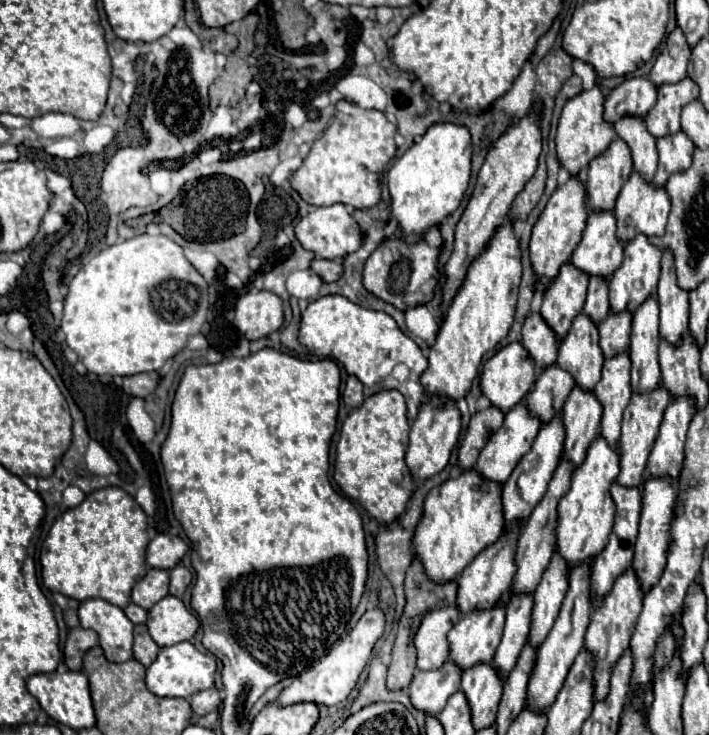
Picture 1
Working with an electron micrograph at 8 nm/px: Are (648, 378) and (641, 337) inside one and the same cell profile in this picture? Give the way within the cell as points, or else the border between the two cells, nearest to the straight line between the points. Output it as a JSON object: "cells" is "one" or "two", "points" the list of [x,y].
{"cells":"one","points":[[653,364]]}

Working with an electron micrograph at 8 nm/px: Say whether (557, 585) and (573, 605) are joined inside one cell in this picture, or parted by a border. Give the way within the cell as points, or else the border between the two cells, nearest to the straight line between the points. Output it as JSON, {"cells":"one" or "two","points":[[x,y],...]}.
{"cells":"two","points":[[537,649],[546,641],[547,635],[556,623],[556,618],[558,618],[562,602],[569,588],[570,572]]}

